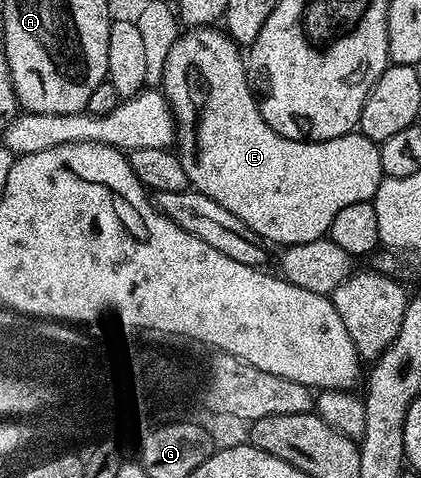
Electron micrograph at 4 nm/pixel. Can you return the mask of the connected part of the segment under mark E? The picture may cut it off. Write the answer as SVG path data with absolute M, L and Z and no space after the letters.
M210 25L184 29L173 48L169 48L163 69L161 89L175 117L177 153L190 189L217 200L225 212L233 212L237 220L249 224L264 243L276 242L276 247L282 248L324 237L341 208L374 199L385 176L378 145L358 132L324 142L298 142L273 132L261 116L257 94L255 98L251 91L239 43L222 29L215 29L219 28Z

